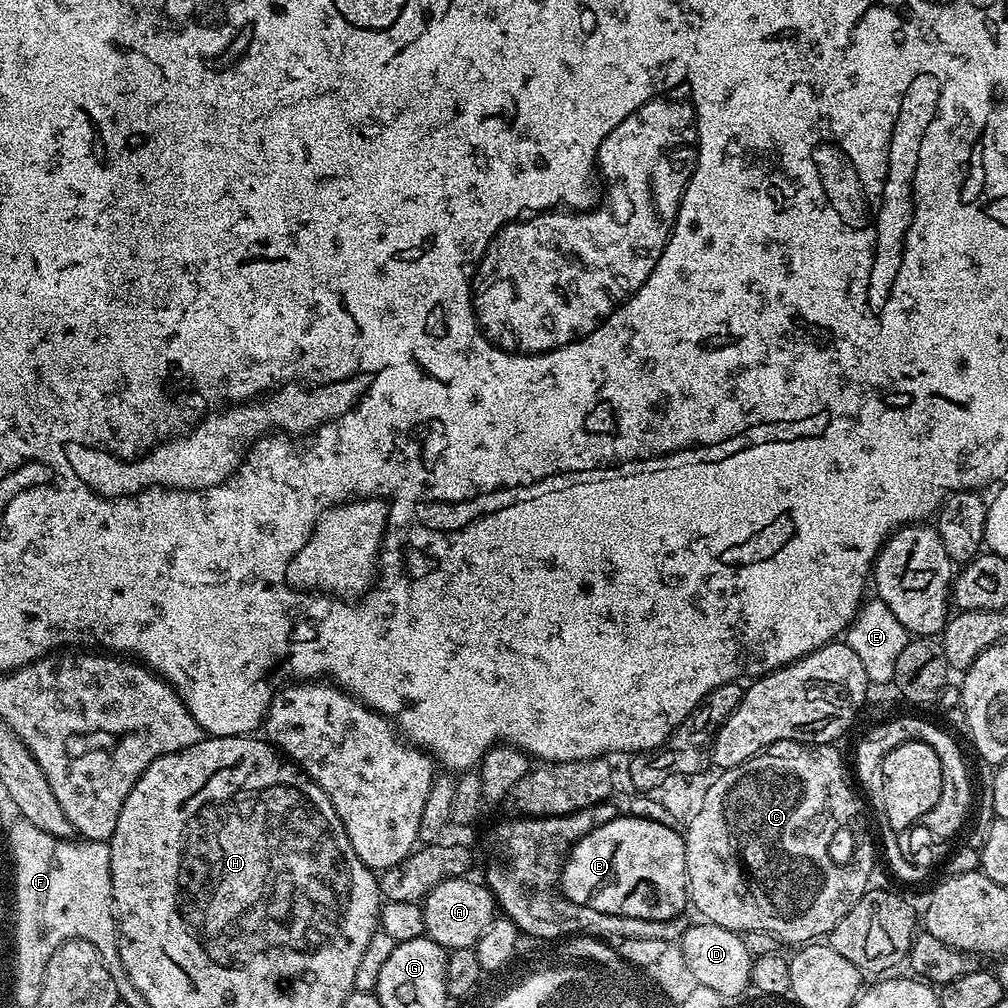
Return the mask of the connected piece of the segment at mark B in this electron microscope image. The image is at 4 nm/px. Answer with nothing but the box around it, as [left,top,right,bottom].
[558,814,690,920]

